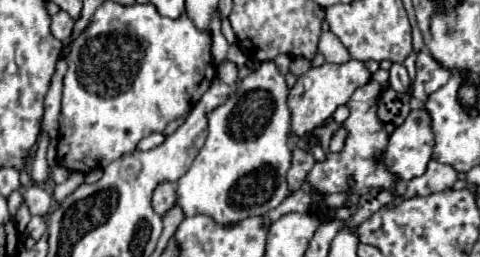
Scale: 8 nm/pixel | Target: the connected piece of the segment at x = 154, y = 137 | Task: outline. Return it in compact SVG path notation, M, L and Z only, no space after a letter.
M160 132L150 134L150 136L146 136L146 138L142 138L142 140L140 140L138 150L152 150L152 148L160 146L164 140L166 140L166 136L164 136L164 134L160 134Z

